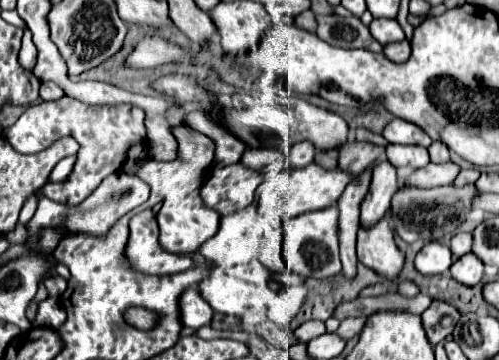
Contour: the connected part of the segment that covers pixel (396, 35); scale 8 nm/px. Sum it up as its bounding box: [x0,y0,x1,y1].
[371,19,405,45]

